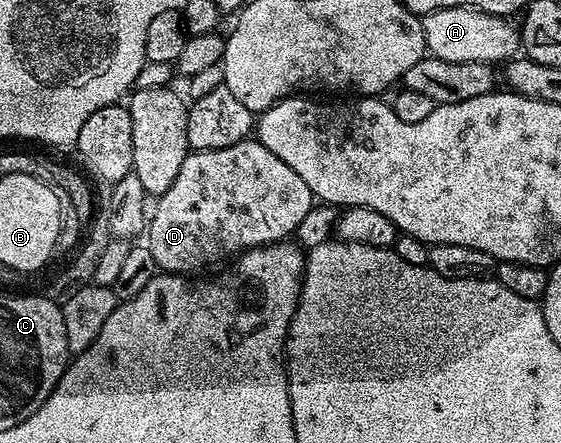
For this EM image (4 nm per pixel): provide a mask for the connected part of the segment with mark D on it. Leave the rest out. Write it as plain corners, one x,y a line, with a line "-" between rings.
247,138
227,148
190,151
184,166
180,166
180,174
172,178
172,186
163,190
155,204
158,205
153,205
148,220
148,247
155,265
163,272
194,274
199,271
197,268
225,256
234,258
248,248
260,248
289,237
286,235
291,235
304,222
308,210
315,207
316,198
288,162
280,162
257,138

